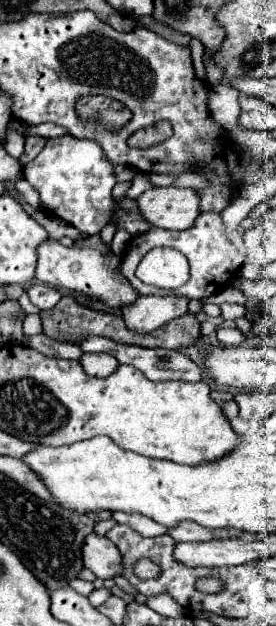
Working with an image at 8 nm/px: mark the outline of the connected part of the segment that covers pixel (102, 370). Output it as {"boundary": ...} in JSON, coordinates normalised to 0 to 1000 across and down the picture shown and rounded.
{"boundary":[[[304,564],[297,567],[297,583],[304,593],[326,602],[391,602],[406,599],[406,593],[420,593],[420,586],[435,583],[406,567],[391,564]]]}

